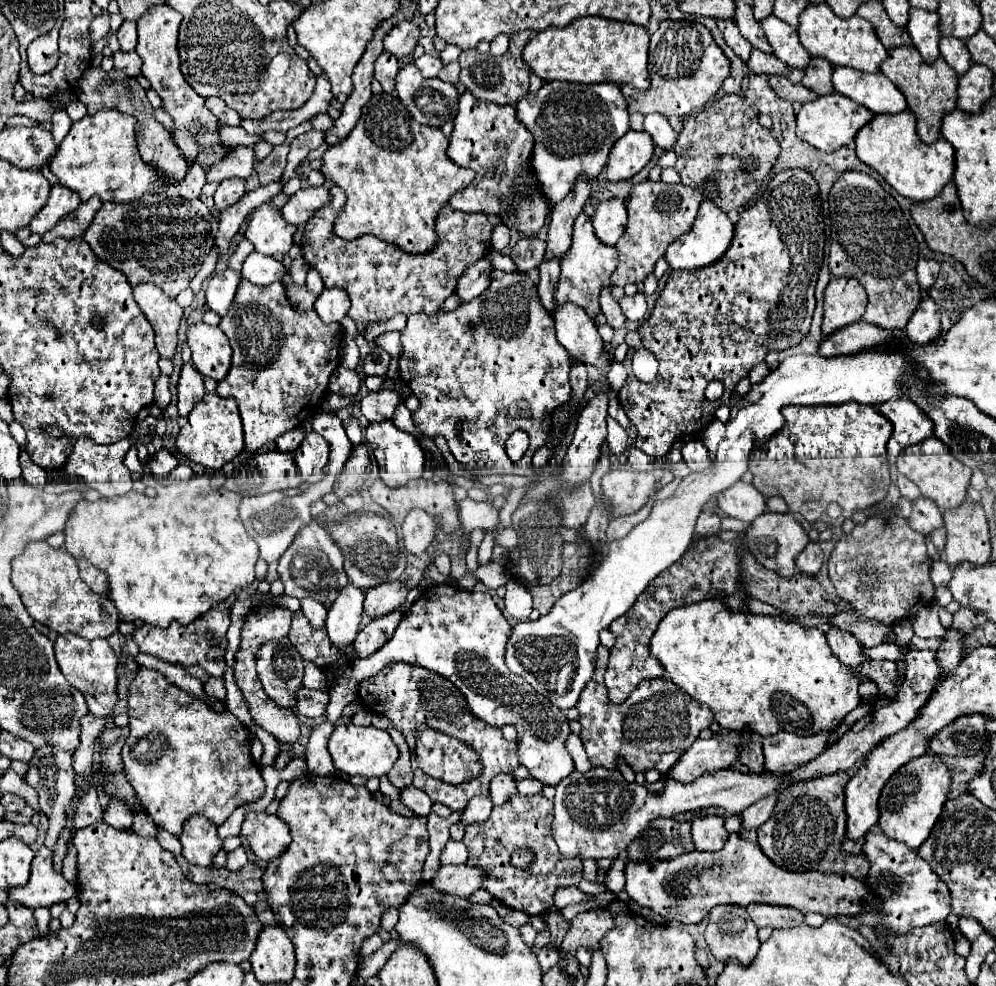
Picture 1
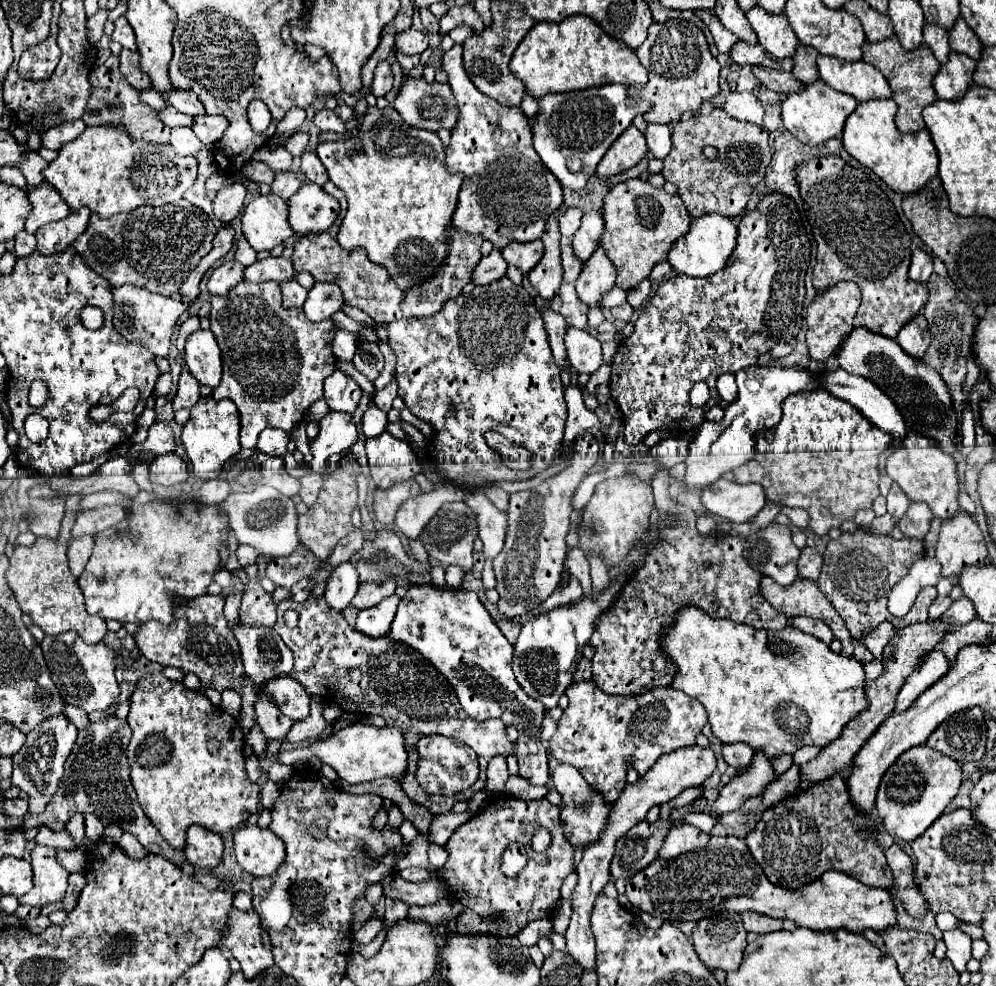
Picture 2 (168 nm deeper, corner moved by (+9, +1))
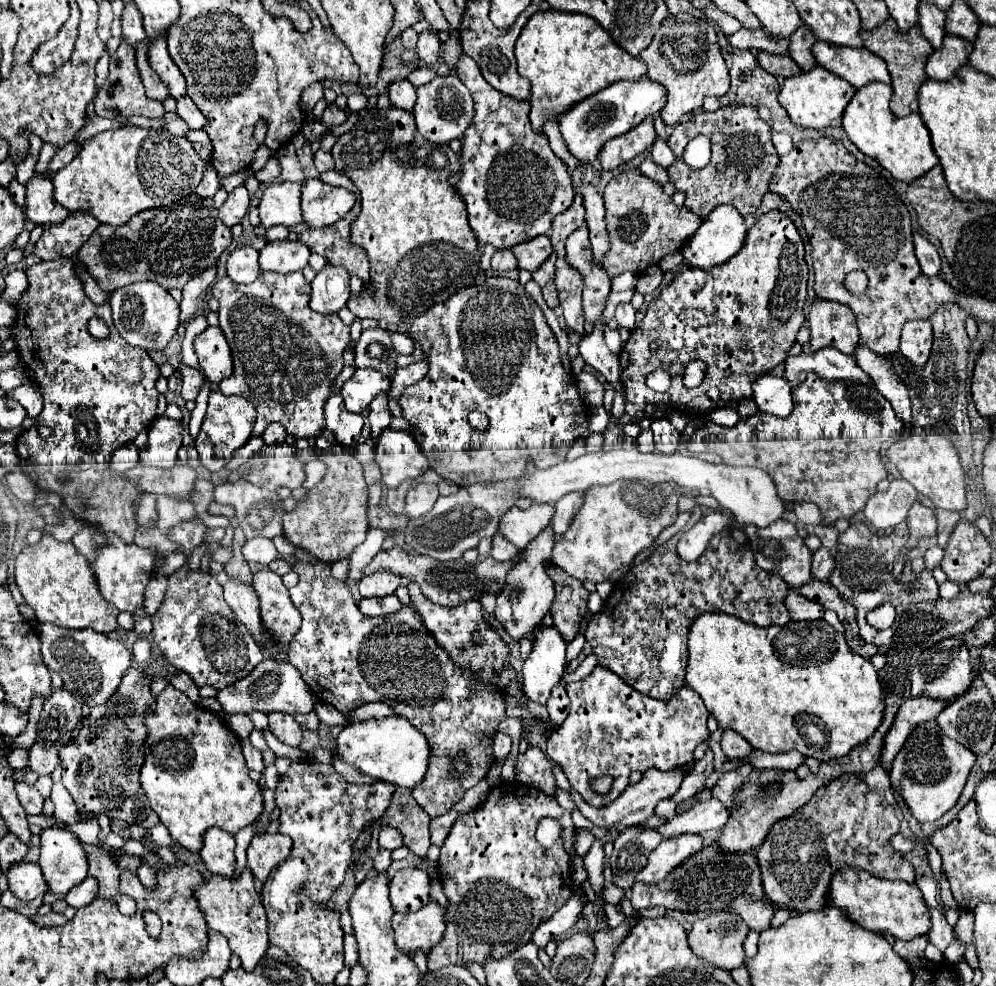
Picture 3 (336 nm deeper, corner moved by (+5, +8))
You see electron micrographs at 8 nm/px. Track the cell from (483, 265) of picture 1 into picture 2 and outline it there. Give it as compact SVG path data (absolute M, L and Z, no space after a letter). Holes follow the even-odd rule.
M494 249L488 257L482 257L480 263L476 265L476 269L472 273L472 283L474 285L488 285L488 283L504 277L506 267L508 267L508 263L504 261L502 253L498 249Z

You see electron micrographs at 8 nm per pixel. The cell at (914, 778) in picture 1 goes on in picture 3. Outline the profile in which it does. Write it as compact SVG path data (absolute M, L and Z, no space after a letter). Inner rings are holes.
M928 720L912 730L902 750L896 754L890 782L902 790L902 796L918 822L934 822L958 802L976 758L978 756L972 750L942 734L936 720Z

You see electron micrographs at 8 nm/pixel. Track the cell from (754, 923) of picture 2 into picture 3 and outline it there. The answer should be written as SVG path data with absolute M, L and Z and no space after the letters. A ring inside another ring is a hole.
M740 896L730 902L730 912L738 914L750 930L762 932L770 928L770 918L774 916L776 908L768 898L758 898L754 900L752 896Z

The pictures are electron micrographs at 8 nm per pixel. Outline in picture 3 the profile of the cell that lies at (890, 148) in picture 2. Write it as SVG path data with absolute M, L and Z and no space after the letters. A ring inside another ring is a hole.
M870 82L858 88L842 116L842 128L862 154L878 160L878 164L886 168L896 180L912 182L922 174L926 174L932 166L936 166L938 156L932 150L930 132L926 130L920 114L908 114L904 118L896 118L888 108L890 98L892 98L890 84Z

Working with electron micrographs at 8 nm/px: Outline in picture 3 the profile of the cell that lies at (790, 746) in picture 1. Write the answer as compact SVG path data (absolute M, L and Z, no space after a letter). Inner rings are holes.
M710 798L706 802L698 802L688 812L676 814L672 820L662 824L658 834L662 838L674 838L682 834L700 834L706 830L720 830L728 820L728 810L716 800Z

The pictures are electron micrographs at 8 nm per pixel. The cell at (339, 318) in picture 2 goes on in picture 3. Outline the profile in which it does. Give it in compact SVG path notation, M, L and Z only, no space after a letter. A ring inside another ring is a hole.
M392 106L380 114L384 120L388 120L388 124L392 124L392 132L388 132L388 148L380 152L380 160L376 160L376 164L368 164L368 168L354 168L348 164L348 160L342 158L344 148L348 148L348 136L336 142L332 156L336 158L336 170L348 172L348 178L356 184L362 196L362 212L352 224L352 244L358 244L366 250L372 280L364 284L364 290L358 296L350 296L347 307L360 320L374 318L386 320L388 324L400 324L400 318L416 318L424 314L424 310L430 310L434 304L446 302L458 290L472 286L476 276L482 272L482 252L478 248L476 234L468 224L464 202L456 198L454 188L448 184L448 178L460 170L458 156L448 144L428 144L428 140L416 132L412 112Z

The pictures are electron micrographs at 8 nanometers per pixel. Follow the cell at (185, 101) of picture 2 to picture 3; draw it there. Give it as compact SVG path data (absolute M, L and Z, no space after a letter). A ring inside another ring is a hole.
M165 33L153 40L148 40L148 62L152 64L152 70L160 76L160 80L168 86L174 98L180 98L186 94L184 76L168 54Z

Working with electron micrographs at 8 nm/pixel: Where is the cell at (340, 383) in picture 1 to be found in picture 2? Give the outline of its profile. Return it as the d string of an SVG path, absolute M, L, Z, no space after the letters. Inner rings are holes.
M336 369L326 381L324 381L324 399L334 411L354 413L358 401L360 401L362 389L360 385L340 369Z

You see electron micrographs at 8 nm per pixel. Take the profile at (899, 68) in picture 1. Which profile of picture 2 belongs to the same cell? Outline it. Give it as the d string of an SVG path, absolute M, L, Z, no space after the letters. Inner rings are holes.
M886 39L880 43L864 43L864 61L870 63L872 67L876 67L878 71L882 71L892 87L894 93L894 101L898 103L898 113L896 113L896 127L902 133L916 133L920 129L924 129L924 119L922 119L922 109L930 103L934 103L936 91L932 87L932 81L936 77L936 73L940 71L940 63L938 59L932 55L932 51L922 45L916 51L904 51L904 47L900 47L898 39Z

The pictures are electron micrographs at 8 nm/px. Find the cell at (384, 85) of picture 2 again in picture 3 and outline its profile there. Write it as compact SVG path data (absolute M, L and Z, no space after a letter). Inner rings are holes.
M396 80L388 88L388 98L390 98L392 106L412 112L414 104L416 104L416 88L408 80Z

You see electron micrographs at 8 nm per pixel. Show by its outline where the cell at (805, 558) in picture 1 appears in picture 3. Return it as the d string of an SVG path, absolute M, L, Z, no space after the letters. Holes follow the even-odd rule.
M828 548L816 550L812 558L812 576L816 580L828 580L832 570L834 570L834 558L830 556L830 550Z

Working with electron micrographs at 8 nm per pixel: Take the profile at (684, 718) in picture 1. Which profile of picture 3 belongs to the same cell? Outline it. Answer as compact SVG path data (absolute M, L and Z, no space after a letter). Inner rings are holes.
M596 666L586 678L582 678L578 682L570 682L566 686L566 690L568 690L568 698L570 698L570 712L568 712L568 718L564 720L564 724L554 728L552 736L548 738L546 754L558 766L562 766L564 774L570 780L570 786L584 798L584 802L590 806L596 806L596 808L604 808L612 800L616 800L616 796L620 796L624 792L624 788L628 786L628 778L634 770L646 772L650 768L656 768L656 770L668 772L668 770L674 770L674 768L680 768L680 766L692 762L694 748L700 742L706 742L710 736L710 732L706 728L706 720L710 714L708 714L702 698L688 686L680 688L680 692L676 692L676 696L670 702L662 702L662 700L656 700L656 698L650 698L650 696L644 696L644 694L632 690L612 670ZM600 774L614 776L614 786L606 796L594 794L590 788L590 778L600 776Z

